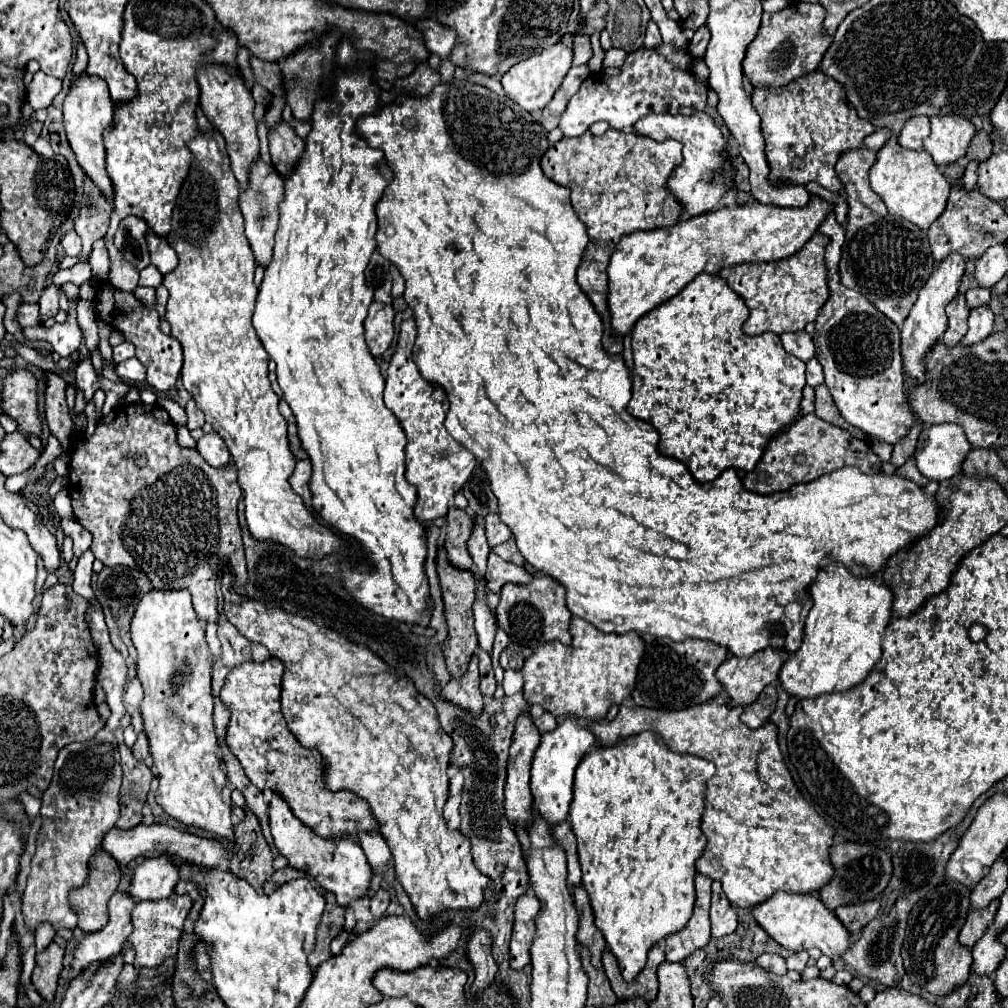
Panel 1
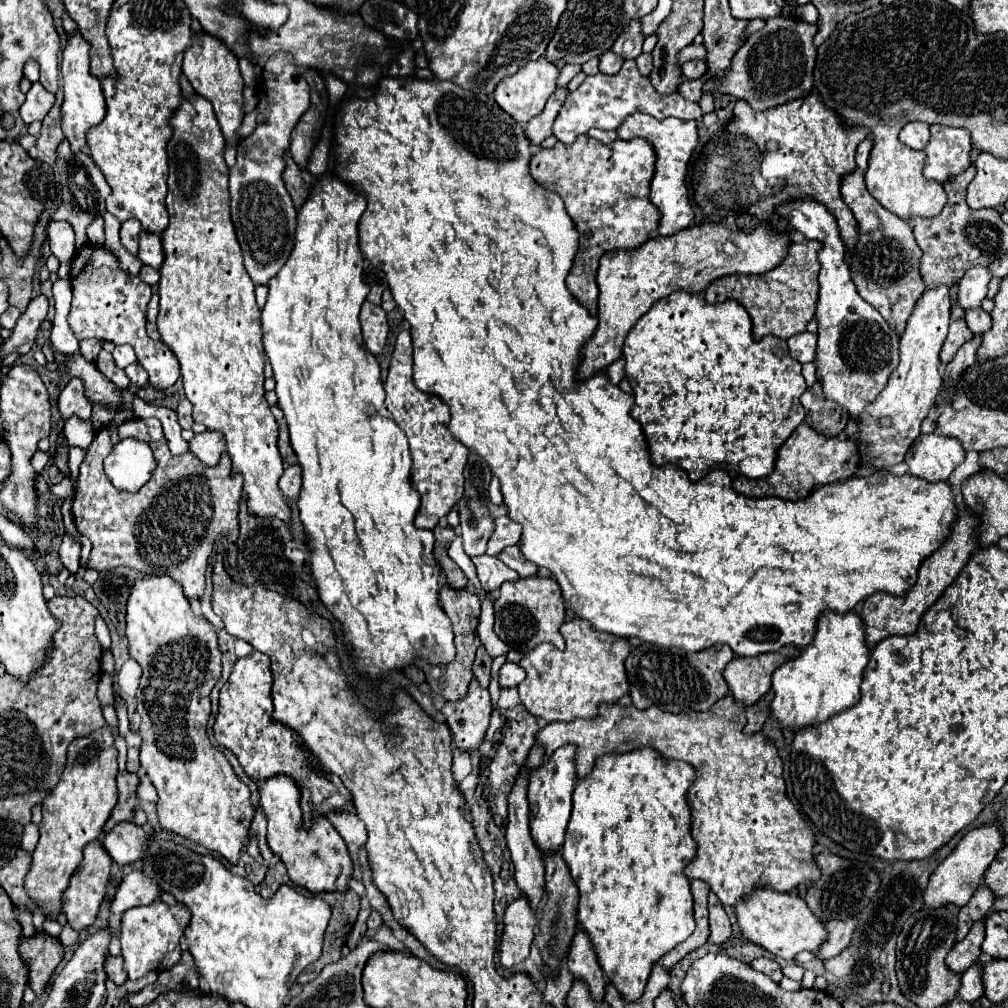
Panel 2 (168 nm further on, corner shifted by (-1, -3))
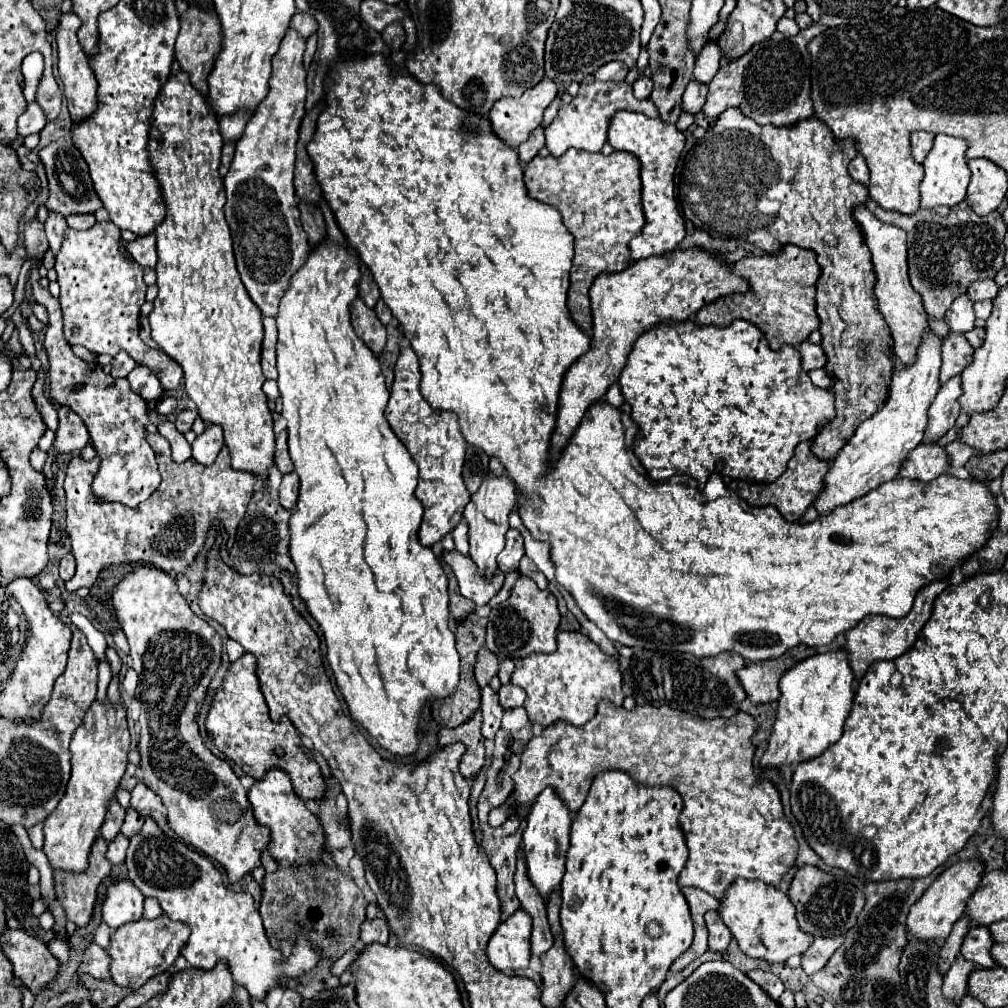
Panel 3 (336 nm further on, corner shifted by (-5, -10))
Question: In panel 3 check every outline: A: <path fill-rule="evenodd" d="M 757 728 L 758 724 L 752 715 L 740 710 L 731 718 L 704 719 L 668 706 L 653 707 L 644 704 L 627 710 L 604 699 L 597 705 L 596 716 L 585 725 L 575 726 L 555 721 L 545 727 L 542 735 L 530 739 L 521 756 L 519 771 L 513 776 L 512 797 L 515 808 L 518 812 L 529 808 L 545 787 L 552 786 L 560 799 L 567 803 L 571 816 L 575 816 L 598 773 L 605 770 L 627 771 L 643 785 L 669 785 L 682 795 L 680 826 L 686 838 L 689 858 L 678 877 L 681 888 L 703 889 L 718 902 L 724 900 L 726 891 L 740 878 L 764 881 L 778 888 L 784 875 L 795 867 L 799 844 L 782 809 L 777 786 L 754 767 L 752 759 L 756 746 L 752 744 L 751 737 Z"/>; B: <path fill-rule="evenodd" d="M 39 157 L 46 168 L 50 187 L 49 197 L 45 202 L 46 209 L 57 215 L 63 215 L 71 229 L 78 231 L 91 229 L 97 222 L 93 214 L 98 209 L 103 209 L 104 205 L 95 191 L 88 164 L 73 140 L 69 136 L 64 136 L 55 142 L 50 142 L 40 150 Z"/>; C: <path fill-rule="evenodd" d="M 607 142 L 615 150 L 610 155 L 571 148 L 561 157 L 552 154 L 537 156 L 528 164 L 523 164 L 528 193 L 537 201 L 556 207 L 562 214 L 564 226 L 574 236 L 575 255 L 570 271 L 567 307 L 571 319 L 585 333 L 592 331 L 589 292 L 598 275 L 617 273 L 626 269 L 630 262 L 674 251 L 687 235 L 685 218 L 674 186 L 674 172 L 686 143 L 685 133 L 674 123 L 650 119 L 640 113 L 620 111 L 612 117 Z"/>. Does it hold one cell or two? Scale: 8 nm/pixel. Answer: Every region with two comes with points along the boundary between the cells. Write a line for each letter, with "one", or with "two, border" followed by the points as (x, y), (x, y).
A: one
B: two, border (92, 214), (78, 213), (69, 214), (65, 217)
C: two, border (615, 150), (632, 152), (640, 163), (640, 198), (644, 224), (629, 244), (632, 261)

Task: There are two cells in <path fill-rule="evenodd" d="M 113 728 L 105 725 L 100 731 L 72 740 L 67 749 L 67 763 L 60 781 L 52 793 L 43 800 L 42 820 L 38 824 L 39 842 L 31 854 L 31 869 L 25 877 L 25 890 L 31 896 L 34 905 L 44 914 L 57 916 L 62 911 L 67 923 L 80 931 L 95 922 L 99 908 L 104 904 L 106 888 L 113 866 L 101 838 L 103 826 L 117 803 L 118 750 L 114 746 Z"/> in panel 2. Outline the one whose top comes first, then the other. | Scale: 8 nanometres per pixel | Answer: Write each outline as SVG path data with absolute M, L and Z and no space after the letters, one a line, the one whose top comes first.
M108 725L100 731L72 740L67 749L67 763L62 777L41 805L39 842L31 854L31 869L25 877L25 890L34 905L51 917L60 914L62 894L82 862L85 846L102 838L103 826L116 806L119 772L118 750L114 742L113 728Z
M101 838L85 846L82 862L72 874L69 886L62 894L61 911L74 930L88 929L95 922L99 908L104 904L111 866L113 866L112 858L102 845Z

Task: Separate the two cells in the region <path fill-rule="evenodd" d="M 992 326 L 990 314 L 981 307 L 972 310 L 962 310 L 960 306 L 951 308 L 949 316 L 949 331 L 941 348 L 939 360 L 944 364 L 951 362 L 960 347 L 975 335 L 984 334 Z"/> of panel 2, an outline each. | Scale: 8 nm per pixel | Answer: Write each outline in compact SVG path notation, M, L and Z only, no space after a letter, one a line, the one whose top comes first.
M954 306L951 308L949 316L949 331L947 338L941 348L939 354L939 360L944 364L951 362L956 352L960 347L969 340L972 340L975 334L972 334L965 321L965 310L962 310L960 306Z
M981 307L965 311L965 321L972 334L981 335L992 326L990 314Z

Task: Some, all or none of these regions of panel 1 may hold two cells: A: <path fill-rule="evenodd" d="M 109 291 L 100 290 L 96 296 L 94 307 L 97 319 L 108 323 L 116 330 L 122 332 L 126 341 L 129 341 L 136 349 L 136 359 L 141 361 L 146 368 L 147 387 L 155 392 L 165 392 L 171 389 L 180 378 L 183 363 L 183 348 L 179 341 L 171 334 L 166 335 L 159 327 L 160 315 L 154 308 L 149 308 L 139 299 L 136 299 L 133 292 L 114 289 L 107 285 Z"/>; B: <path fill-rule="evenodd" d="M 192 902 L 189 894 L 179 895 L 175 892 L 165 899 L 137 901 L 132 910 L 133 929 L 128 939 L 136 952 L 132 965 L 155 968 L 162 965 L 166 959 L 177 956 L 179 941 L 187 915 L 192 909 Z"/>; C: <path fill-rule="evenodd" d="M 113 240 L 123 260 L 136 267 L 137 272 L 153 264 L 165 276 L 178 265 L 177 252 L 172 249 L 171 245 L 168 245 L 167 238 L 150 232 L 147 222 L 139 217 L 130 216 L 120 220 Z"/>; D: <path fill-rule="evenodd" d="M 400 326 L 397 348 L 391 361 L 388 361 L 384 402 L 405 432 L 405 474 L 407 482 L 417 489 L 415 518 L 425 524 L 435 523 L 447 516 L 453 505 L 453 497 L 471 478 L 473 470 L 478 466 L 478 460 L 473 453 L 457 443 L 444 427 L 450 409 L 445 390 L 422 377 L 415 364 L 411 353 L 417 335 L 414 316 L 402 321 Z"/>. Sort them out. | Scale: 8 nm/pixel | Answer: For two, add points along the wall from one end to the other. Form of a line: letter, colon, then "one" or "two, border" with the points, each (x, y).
A: one
B: one
C: two, border (149, 231), (146, 234), (146, 242), (152, 263)
D: one

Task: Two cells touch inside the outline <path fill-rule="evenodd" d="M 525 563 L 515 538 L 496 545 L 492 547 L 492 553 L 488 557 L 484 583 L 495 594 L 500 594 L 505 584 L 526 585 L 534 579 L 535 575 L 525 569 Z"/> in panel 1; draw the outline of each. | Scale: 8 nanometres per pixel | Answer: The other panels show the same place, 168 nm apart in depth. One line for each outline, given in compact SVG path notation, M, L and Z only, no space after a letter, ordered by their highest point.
M511 538L503 544L492 547L492 552L502 557L504 561L513 562L516 563L516 565L524 566L526 563L521 551L517 548L515 538Z
M492 552L488 557L484 583L489 586L492 593L500 594L505 584L526 585L534 579L534 576L525 569L525 566L504 561L502 557Z

